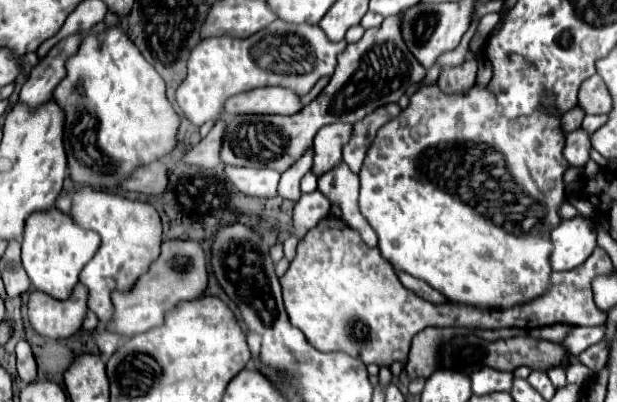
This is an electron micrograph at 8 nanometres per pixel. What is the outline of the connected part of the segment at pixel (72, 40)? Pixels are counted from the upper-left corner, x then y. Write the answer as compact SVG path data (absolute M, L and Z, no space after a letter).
M81 32L71 34L57 42L47 56L31 70L25 86L21 88L19 100L27 102L31 108L41 106L53 96L53 88L65 78L65 56L73 56L77 52L77 44L81 42Z

